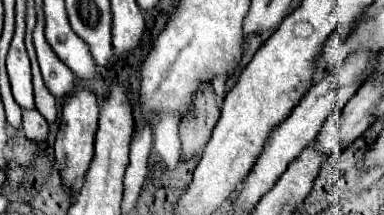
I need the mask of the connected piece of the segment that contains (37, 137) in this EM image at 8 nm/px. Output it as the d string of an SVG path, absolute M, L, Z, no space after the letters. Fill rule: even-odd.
M24 110L22 112L22 128L28 140L44 142L48 136L48 122L42 118L38 110Z

